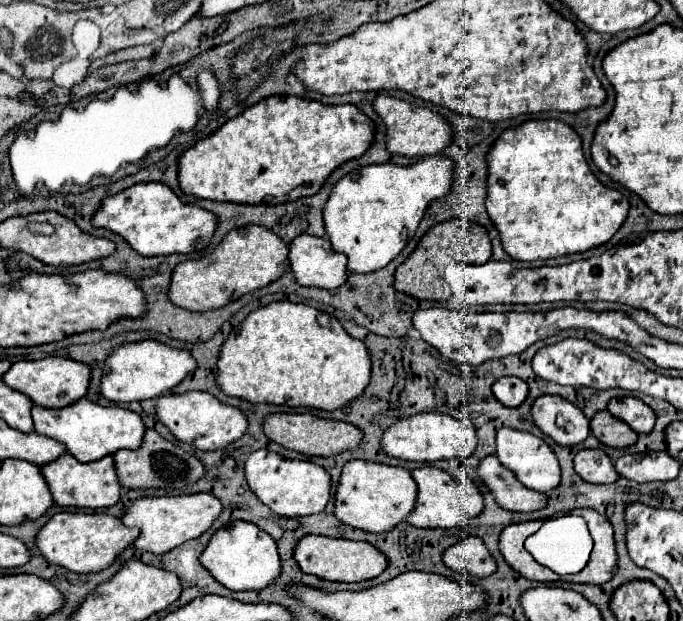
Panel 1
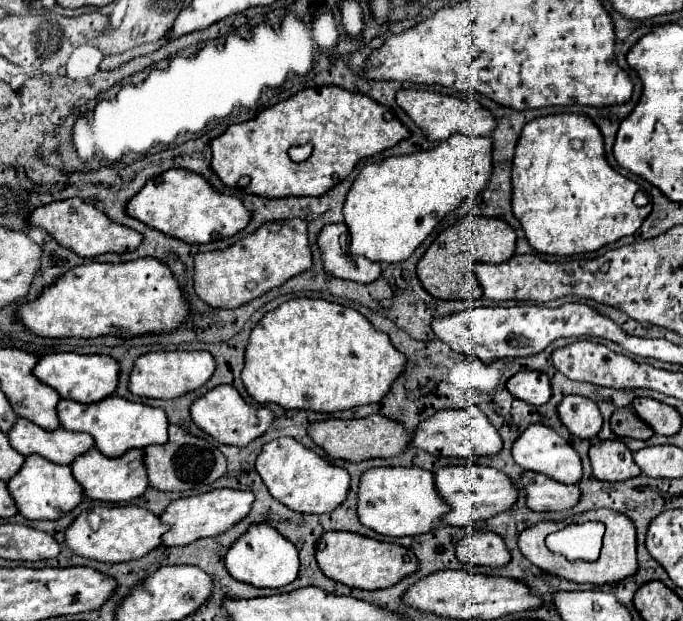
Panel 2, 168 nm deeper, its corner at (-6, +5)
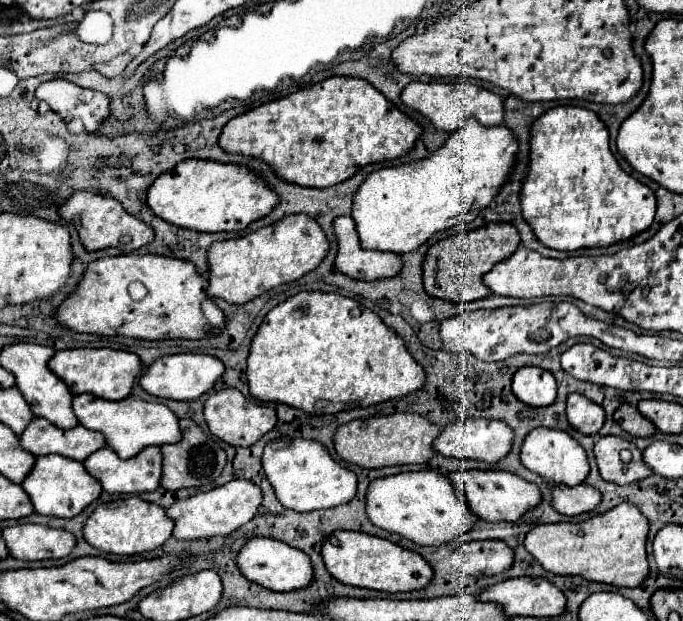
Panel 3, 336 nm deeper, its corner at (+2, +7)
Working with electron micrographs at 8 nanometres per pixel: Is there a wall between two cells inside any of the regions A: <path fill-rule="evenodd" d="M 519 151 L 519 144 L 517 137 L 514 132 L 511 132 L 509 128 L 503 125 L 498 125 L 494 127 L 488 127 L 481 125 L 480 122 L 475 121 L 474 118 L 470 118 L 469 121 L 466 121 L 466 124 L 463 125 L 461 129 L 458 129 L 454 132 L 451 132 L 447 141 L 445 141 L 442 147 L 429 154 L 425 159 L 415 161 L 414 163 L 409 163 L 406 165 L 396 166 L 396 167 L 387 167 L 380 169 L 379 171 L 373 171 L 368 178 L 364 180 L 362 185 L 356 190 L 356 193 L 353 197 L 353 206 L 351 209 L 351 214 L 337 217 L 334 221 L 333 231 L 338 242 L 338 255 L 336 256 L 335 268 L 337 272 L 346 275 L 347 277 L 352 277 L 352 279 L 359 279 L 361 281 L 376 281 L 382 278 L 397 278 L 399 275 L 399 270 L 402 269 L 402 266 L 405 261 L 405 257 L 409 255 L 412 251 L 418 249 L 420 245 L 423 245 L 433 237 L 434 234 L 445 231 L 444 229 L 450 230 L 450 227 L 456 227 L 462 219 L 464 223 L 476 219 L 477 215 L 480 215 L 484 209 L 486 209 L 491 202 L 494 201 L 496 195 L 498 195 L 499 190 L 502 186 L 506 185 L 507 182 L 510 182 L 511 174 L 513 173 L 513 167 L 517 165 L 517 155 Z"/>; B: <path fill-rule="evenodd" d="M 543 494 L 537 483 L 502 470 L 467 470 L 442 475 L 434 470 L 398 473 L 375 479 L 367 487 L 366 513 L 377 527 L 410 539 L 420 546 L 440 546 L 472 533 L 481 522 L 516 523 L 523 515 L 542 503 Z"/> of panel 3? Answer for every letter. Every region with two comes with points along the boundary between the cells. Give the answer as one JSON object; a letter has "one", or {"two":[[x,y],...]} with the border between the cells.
{"A":{"two":[[351,214],[358,242],[364,248],[396,252],[404,257]]},"B":{"two":[[448,475],[454,486],[465,497],[469,508],[481,521]]}}

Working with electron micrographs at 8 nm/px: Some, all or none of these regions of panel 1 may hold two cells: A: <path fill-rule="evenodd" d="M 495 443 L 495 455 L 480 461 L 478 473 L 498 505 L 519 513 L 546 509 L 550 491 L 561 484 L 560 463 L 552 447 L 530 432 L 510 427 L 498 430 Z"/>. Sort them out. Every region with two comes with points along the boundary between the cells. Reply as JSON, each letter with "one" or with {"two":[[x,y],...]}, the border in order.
{"A":{"two":[[495,455],[504,466],[514,473],[518,480],[532,489],[548,493]]}}

